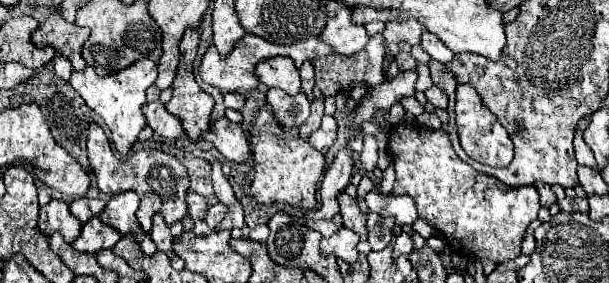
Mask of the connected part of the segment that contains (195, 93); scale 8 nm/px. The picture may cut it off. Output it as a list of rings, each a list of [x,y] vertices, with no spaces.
[[[186,30],[182,42],[180,42],[180,64],[176,70],[176,78],[172,82],[172,100],[166,104],[166,110],[170,114],[174,114],[176,118],[180,118],[186,136],[190,138],[190,142],[198,142],[202,138],[202,134],[206,134],[210,130],[210,112],[214,108],[214,100],[210,94],[202,92],[200,86],[194,80],[194,72],[192,72],[192,62],[196,58],[196,46],[198,46],[198,36],[200,30]]]

